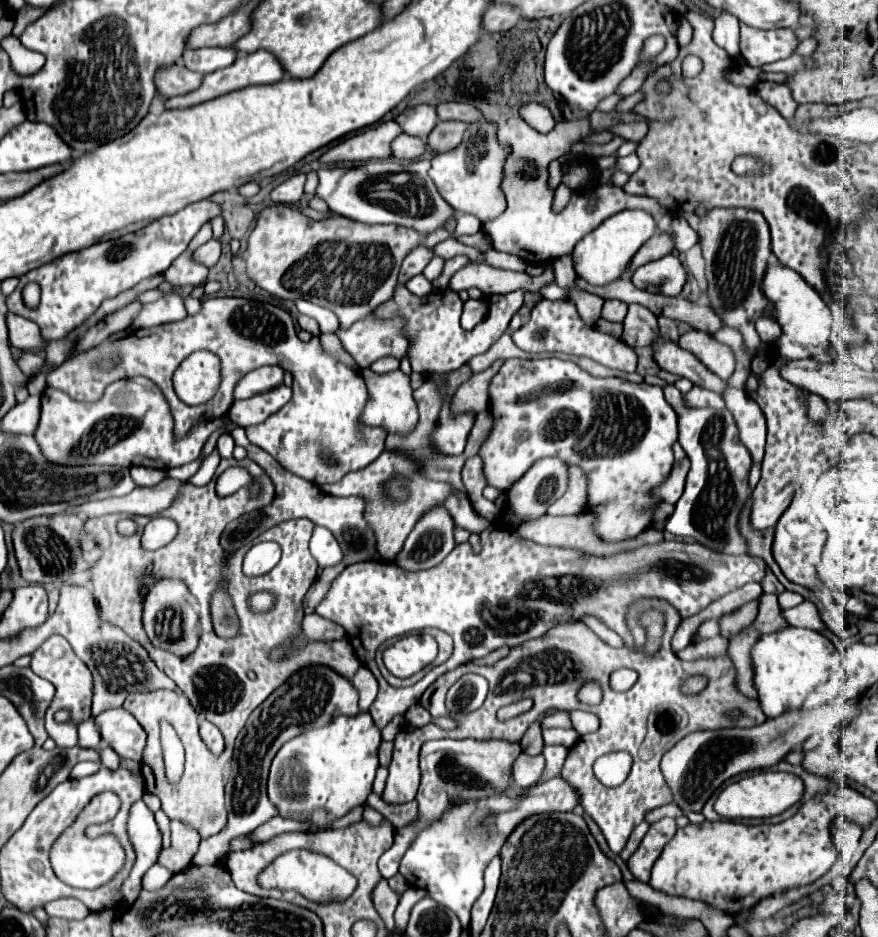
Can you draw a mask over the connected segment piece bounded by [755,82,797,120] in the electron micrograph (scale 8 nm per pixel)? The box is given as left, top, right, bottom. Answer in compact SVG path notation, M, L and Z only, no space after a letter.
M761 82L755 90L759 92L759 96L763 96L767 100L767 104L771 104L773 108L777 108L783 118L787 118L787 120L793 120L795 118L797 102L793 100L791 90L787 88L787 84Z

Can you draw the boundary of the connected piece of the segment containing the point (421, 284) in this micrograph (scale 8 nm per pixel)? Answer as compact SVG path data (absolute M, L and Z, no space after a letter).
M413 276L407 284L405 284L405 288L409 290L409 292L413 292L415 296L427 296L427 292L431 292L433 290L433 286L431 286L431 282L425 278L425 276Z

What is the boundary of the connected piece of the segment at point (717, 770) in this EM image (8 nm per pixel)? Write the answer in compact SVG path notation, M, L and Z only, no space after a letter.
M835 700L811 710L789 710L777 718L769 718L753 728L721 728L693 732L677 742L661 760L663 776L673 790L673 802L687 812L701 812L707 798L727 780L747 770L769 768L783 760L795 746L801 746L809 736L821 734L825 728L851 724L857 716L857 706L847 700Z

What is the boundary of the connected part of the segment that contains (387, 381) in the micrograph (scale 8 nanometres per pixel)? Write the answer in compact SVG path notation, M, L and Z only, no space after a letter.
M363 370L363 378L369 390L369 400L365 404L365 410L360 417L361 426L379 427L385 426L387 432L407 432L417 424L417 408L409 386L409 376L401 370L393 370L387 374L377 374L373 370Z

